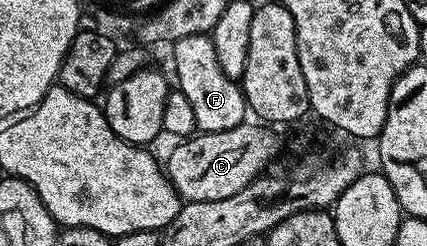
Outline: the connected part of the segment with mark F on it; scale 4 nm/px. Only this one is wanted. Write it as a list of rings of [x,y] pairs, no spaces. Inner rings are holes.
[[[188,35],[173,42],[172,49],[174,73],[178,76],[176,87],[184,91],[184,96],[191,101],[198,129],[204,133],[215,133],[243,124],[248,117],[248,106],[242,86],[235,78],[224,75],[224,67],[220,67],[220,59],[216,59],[216,47],[209,35]]]

